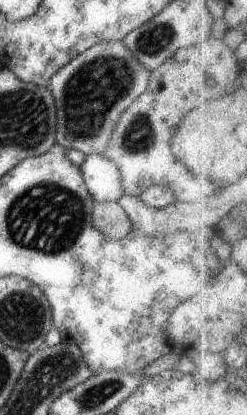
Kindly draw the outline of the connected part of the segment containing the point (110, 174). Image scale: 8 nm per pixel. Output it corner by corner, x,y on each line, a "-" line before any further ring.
90,154
79,167
86,189
96,202
118,202
125,189
119,167
104,155

